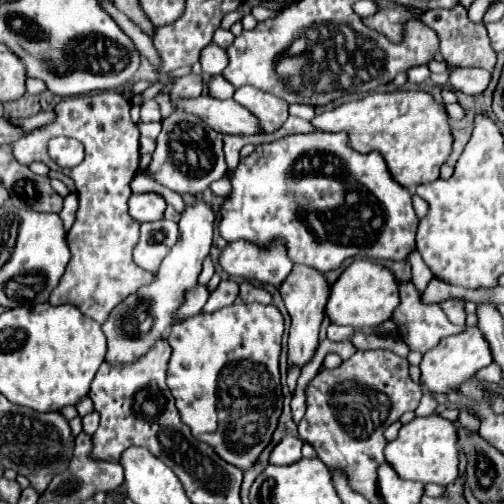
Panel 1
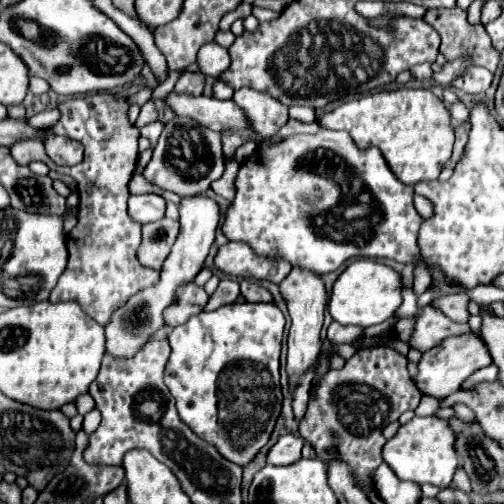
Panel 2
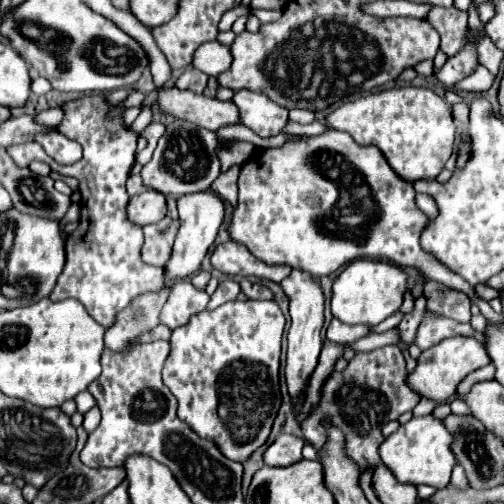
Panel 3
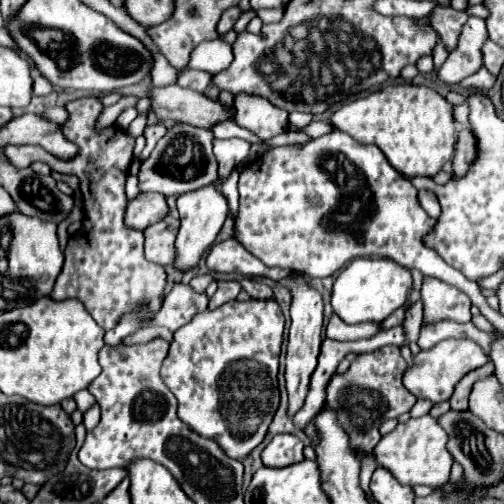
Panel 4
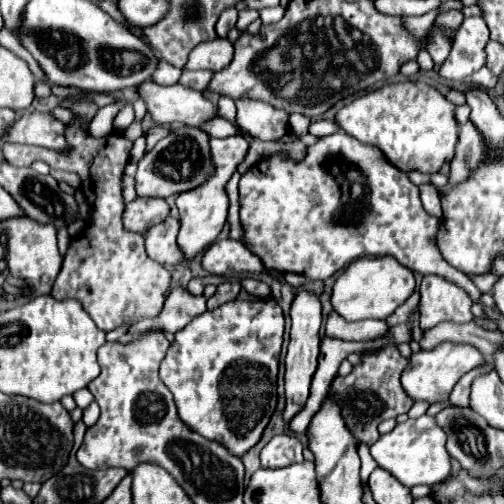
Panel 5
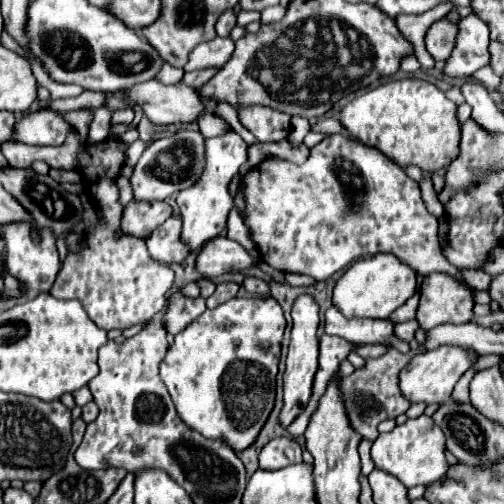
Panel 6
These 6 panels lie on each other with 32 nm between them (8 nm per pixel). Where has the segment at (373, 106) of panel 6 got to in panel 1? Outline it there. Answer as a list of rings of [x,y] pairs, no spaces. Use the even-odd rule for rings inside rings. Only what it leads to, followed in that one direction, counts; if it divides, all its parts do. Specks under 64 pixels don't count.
[[[424,90],[374,92],[362,100],[346,102],[334,110],[316,114],[312,124],[318,130],[328,132],[346,130],[352,148],[358,152],[378,150],[394,180],[406,188],[436,180],[440,166],[452,154],[454,138],[448,124],[448,112],[444,104],[436,102],[434,96]]]

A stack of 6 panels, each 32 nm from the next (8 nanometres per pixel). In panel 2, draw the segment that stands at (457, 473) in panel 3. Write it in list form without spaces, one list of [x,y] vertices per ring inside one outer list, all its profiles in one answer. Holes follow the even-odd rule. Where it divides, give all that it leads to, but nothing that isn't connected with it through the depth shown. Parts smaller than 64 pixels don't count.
[[[457,467],[451,484],[454,484],[458,490],[462,492],[470,492],[471,484],[470,480],[462,467]]]

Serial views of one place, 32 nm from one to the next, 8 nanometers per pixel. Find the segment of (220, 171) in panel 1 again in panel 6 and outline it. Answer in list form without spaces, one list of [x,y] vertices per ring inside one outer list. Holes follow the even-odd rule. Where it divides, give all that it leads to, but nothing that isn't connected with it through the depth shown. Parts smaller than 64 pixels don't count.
[[[176,132],[172,138],[160,138],[150,144],[140,156],[132,176],[130,186],[134,192],[134,200],[138,202],[154,202],[172,196],[188,188],[204,170],[204,136],[200,132]]]

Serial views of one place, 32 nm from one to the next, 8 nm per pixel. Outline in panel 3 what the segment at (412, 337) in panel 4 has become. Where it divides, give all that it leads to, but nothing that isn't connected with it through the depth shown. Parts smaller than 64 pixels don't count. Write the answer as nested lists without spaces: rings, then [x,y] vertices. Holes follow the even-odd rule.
[[[421,295],[415,301],[414,309],[411,313],[404,315],[402,321],[398,325],[402,341],[411,344],[415,340],[418,326],[423,318],[426,308],[426,298]]]

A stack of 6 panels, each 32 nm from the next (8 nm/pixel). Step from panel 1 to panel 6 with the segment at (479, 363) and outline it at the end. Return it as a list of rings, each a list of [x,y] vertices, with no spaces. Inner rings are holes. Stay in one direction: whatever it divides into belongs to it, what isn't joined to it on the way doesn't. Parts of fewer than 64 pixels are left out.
[[[440,346],[436,350],[428,350],[426,354],[416,356],[402,372],[400,372],[400,392],[410,404],[440,404],[446,402],[460,380],[460,376],[472,368],[474,352],[460,348],[460,346]]]

